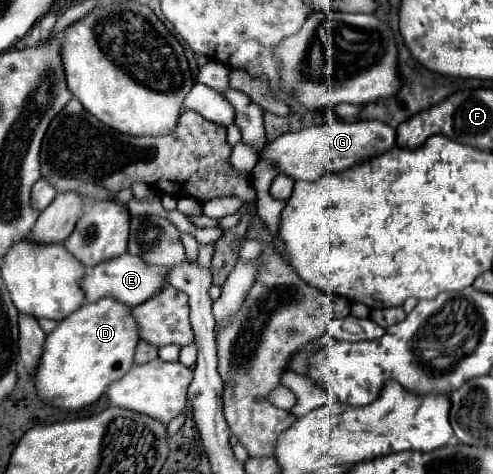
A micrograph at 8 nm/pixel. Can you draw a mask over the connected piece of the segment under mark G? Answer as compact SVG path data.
M333 120L321 126L303 128L299 132L287 132L273 142L267 142L261 150L261 158L269 164L275 164L279 174L287 174L293 180L315 182L327 172L339 172L351 168L367 158L379 156L391 148L395 148L395 128L379 120L357 120L343 122Z

